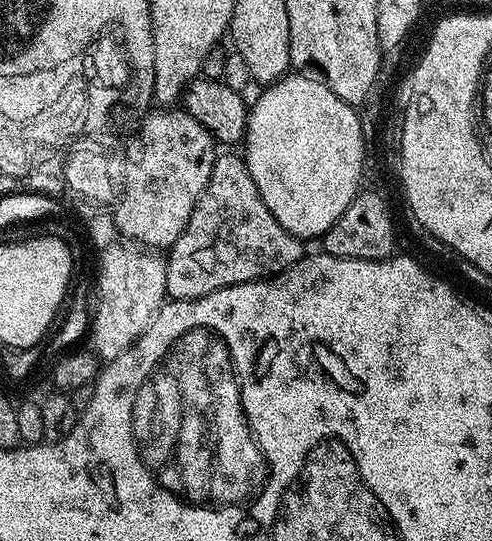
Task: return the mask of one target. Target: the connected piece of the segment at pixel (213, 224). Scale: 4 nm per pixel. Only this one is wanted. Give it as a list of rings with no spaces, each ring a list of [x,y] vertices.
[[[222,152],[215,157],[212,176],[208,176],[208,184],[180,236],[169,247],[170,258],[166,263],[166,293],[175,302],[203,298],[220,288],[228,288],[245,282],[256,282],[273,278],[295,266],[304,256],[303,239],[290,234],[268,212],[268,204],[260,200],[260,192],[256,192],[256,183],[252,180],[252,172],[248,172],[245,157],[238,158],[234,152]]]

